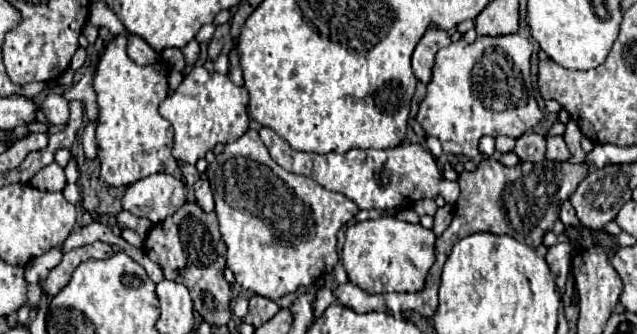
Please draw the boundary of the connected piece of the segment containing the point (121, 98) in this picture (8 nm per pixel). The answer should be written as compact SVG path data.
M126 35L114 37L110 45L100 55L96 75L94 75L94 91L98 97L98 127L96 127L96 145L98 145L98 161L100 161L100 177L112 187L128 187L138 179L144 179L152 173L168 173L174 177L182 177L178 161L172 157L174 147L174 129L172 125L158 113L158 105L168 95L168 65L160 59L154 65L140 67L126 55Z

